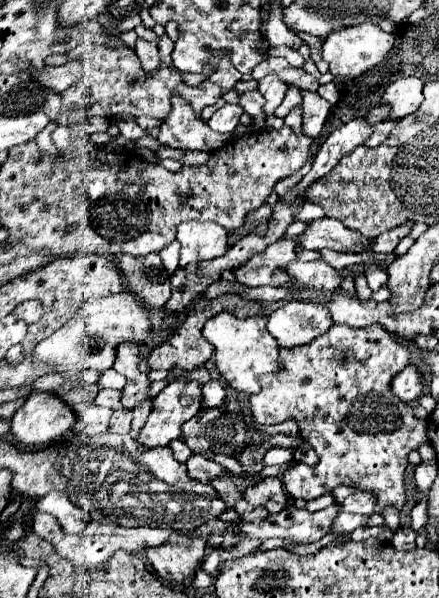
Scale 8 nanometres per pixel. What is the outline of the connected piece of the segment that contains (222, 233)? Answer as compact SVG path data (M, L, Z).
M181 222L177 226L177 240L181 242L179 266L213 260L229 250L229 230L215 222Z

